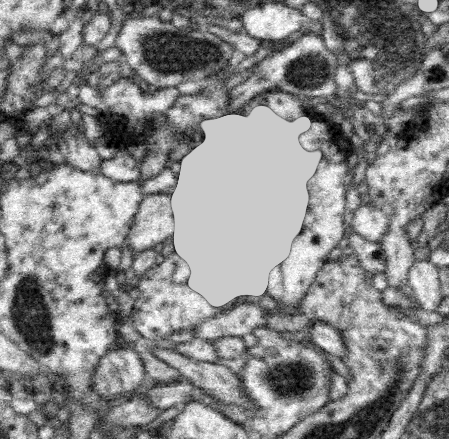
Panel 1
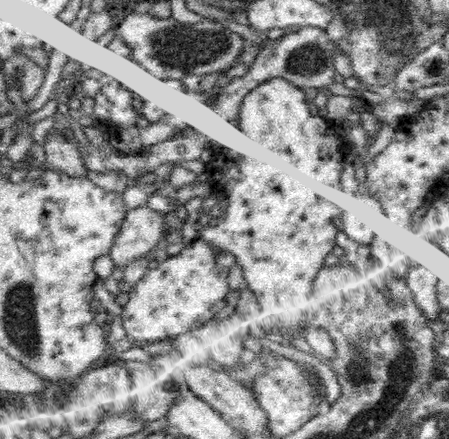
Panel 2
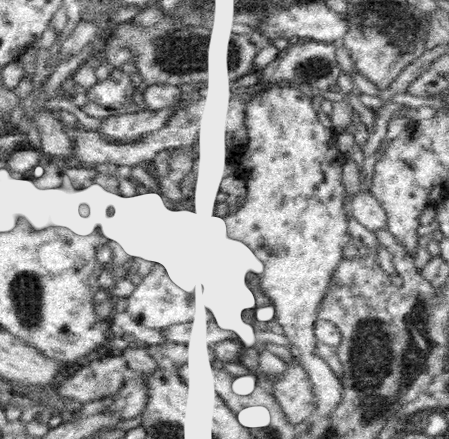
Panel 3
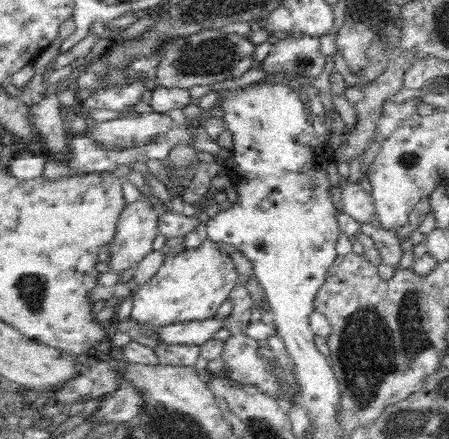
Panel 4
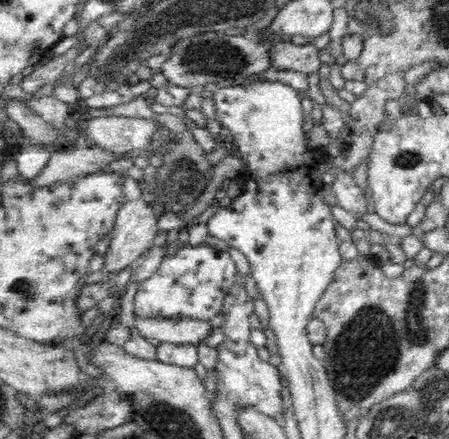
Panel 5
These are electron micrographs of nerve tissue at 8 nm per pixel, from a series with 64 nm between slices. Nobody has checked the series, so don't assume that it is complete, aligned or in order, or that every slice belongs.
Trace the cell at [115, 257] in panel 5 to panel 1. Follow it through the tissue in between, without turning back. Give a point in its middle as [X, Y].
[160, 219]

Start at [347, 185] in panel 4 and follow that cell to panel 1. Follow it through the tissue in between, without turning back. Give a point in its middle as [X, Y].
[372, 223]

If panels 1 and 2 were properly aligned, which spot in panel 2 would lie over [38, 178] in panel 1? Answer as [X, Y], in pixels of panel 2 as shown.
[29, 186]

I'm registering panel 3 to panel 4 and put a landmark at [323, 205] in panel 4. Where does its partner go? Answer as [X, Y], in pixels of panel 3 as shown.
[330, 204]

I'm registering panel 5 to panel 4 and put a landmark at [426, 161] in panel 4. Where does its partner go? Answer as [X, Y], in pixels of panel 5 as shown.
[426, 163]

